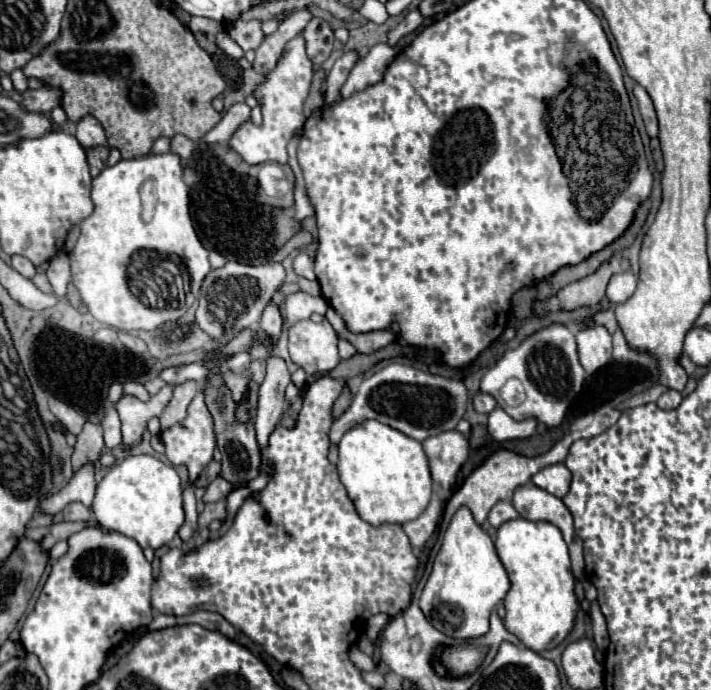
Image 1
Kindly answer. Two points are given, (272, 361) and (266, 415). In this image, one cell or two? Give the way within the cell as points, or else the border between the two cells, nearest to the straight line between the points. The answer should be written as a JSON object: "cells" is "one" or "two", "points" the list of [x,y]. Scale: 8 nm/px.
{"cells":"one","points":[[267,388]]}

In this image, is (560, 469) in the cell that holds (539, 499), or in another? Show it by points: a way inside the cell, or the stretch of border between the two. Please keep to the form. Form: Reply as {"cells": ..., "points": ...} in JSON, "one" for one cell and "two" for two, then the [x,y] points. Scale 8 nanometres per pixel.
{"cells":"two","points":[[531,482],[539,488],[550,492],[553,496],[563,499]]}

